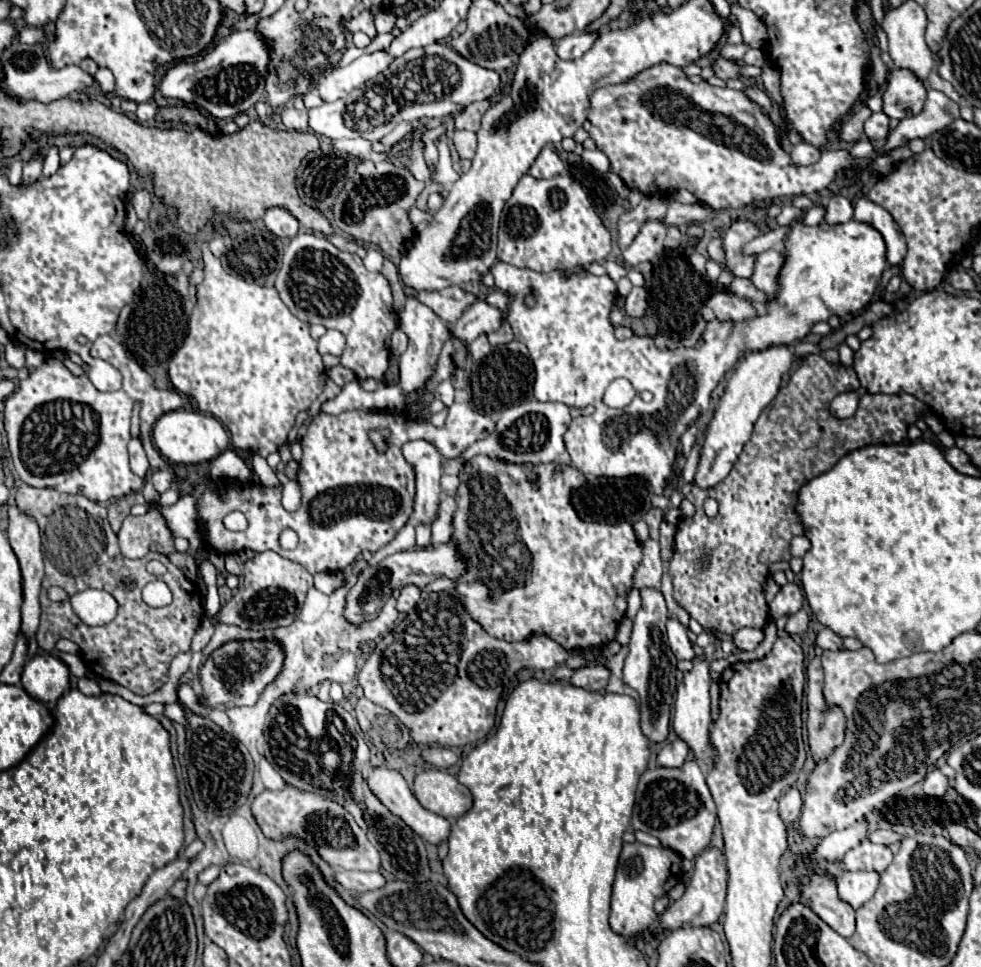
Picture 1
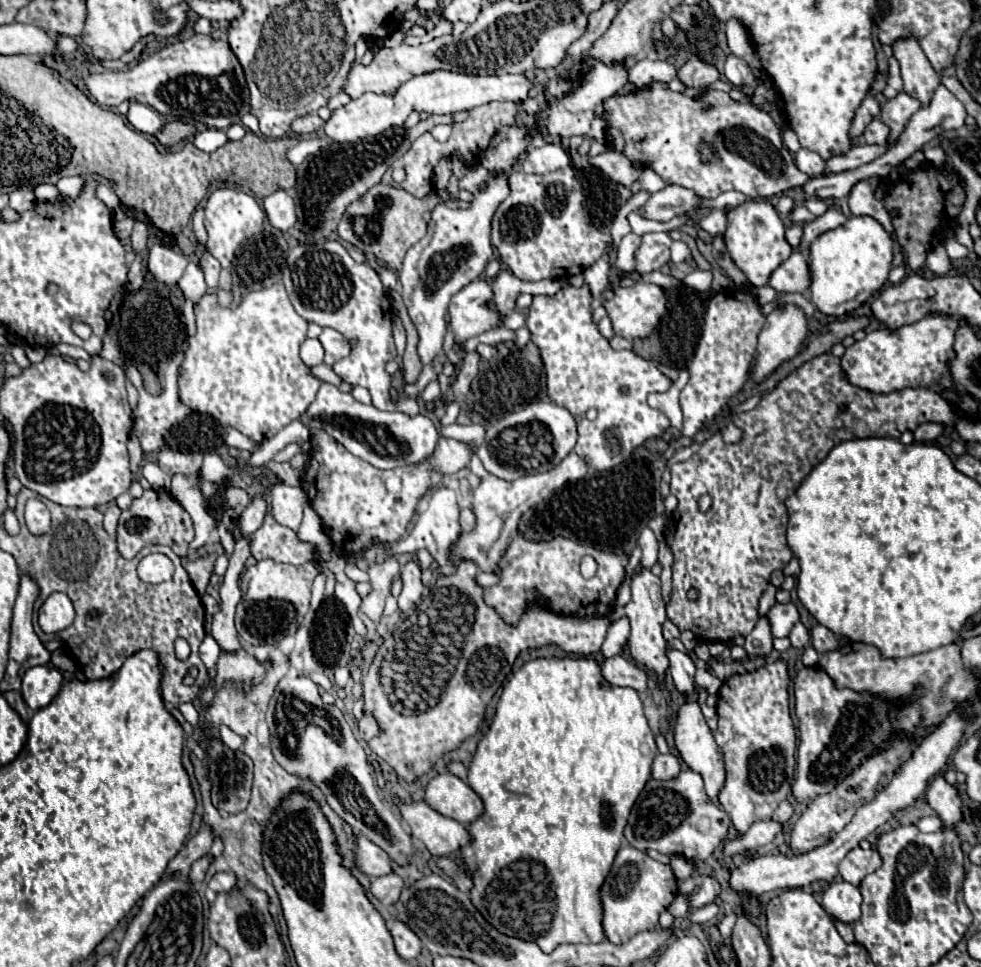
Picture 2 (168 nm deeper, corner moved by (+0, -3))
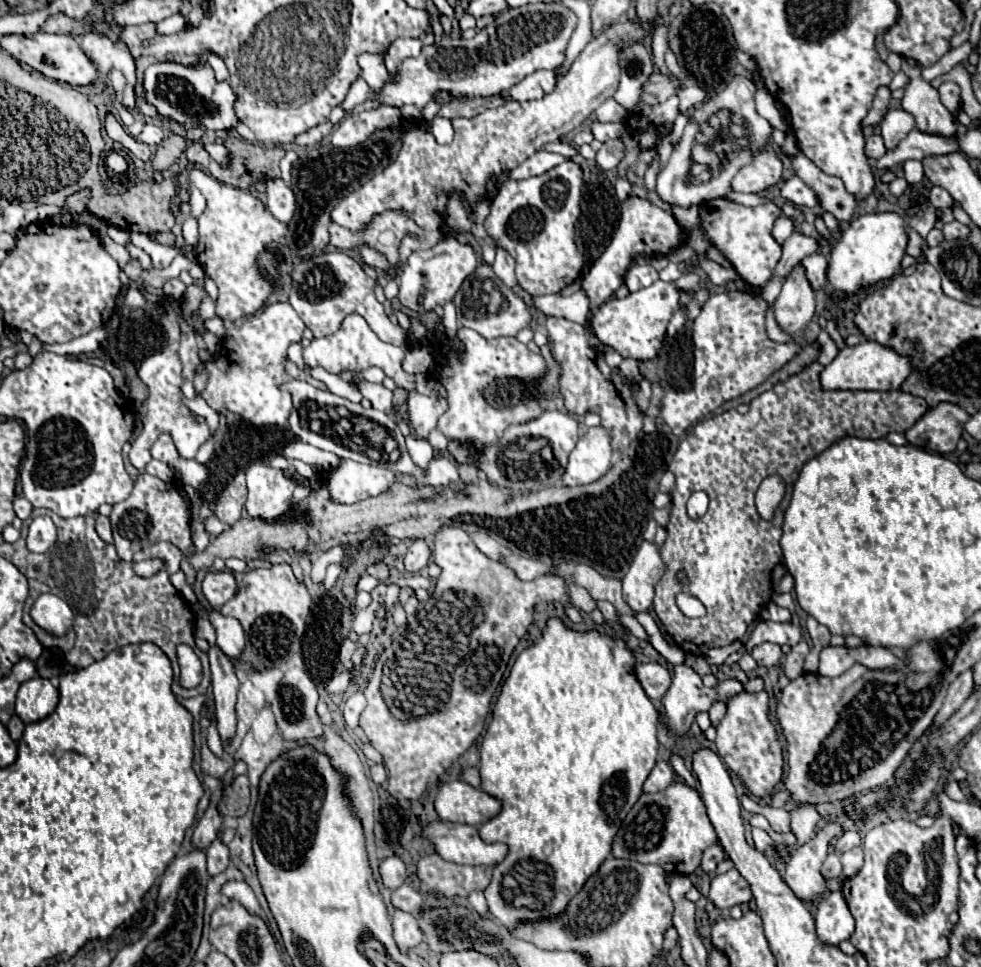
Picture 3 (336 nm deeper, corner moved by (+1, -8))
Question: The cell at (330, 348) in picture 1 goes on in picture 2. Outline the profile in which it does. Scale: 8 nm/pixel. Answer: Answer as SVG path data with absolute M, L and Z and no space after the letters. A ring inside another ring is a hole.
M323 329L323 333L319 335L319 341L325 349L327 365L333 365L335 361L339 361L351 353L351 341L335 329Z

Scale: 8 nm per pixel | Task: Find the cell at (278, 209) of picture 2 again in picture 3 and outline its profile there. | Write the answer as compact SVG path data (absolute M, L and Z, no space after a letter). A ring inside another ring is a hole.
M280 178L266 182L266 208L270 210L270 214L276 220L280 220L284 224L290 222L290 218L296 210L294 192Z

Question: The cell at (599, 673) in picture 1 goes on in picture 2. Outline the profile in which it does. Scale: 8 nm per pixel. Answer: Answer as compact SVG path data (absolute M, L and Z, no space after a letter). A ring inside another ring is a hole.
M615 655L605 659L603 663L603 677L611 685L621 685L621 687L633 687L635 691L643 693L647 691L647 671L639 667L635 661L625 659L623 655Z

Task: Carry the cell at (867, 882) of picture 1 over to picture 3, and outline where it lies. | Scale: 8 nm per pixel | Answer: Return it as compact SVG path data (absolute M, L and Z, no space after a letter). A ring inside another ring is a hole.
M842 890L824 896L816 908L816 934L822 942L838 946L854 932L854 916L846 906Z

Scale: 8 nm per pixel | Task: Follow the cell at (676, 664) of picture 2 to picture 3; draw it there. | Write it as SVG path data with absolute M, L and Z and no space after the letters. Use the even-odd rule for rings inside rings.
M676 664L674 670L672 670L672 684L670 684L668 692L666 692L664 698L662 698L666 716L668 716L668 720L670 720L670 730L672 730L674 734L684 734L684 732L690 728L690 724L692 724L692 720L694 720L694 716L696 716L698 712L708 710L716 700L726 702L730 696L740 694L742 690L744 690L744 688L742 688L742 684L740 684L738 680L724 680L724 682L720 682L720 686L718 686L716 690L704 688L702 678L700 678L690 666L686 666L686 664Z

